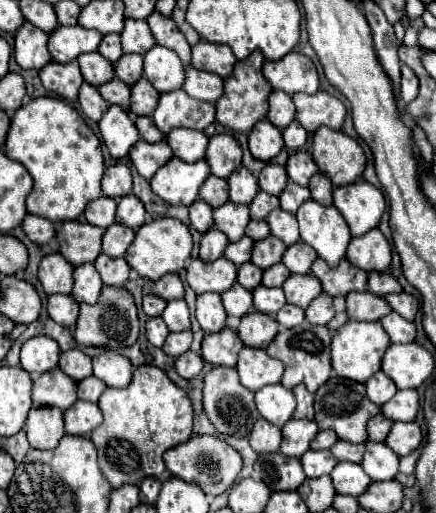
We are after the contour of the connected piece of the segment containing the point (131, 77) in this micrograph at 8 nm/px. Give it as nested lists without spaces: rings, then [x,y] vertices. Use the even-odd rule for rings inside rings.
[[[122,55],[114,65],[116,77],[126,85],[134,85],[142,77],[142,55]]]

